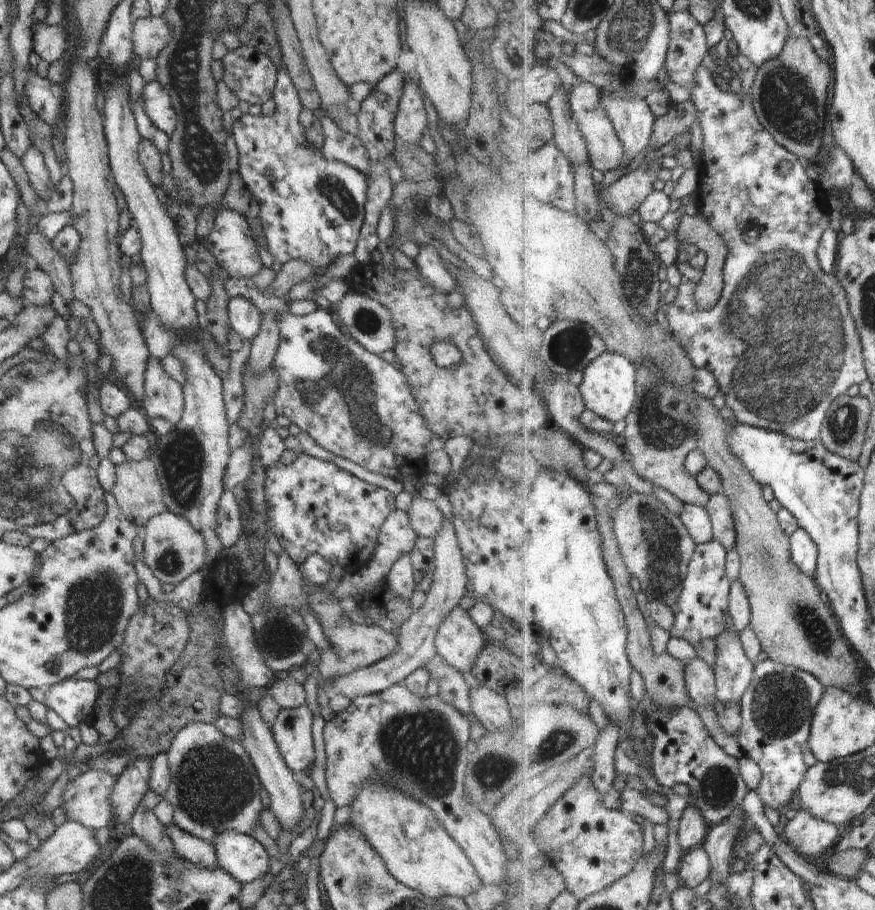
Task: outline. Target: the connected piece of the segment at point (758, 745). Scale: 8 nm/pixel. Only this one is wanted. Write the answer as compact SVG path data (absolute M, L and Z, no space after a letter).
M768 658L756 665L752 684L743 698L745 731L738 741L744 754L762 766L763 779L756 792L760 794L764 808L770 807L782 814L800 792L810 770L804 762L804 746L811 739L814 714L827 688L814 673L788 663Z

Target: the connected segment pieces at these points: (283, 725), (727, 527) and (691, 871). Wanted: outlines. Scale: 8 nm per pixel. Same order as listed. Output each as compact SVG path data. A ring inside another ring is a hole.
M305 703L294 709L280 709L271 731L274 742L290 772L304 771L314 760L312 712Z
M725 493L715 494L707 509L715 528L715 539L729 550L737 550L738 531L733 512L733 501Z
M703 846L692 849L682 860L678 872L681 883L688 888L704 884L713 872L713 860Z

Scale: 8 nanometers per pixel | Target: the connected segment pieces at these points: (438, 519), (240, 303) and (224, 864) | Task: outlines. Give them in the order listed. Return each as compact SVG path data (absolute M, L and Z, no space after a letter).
M413 497L412 504L406 512L418 537L434 539L445 520L436 503L423 497Z
M232 297L228 301L228 320L232 330L240 334L242 340L252 342L260 332L261 314L250 298Z
M234 830L222 832L212 846L219 866L241 885L269 875L268 851L254 837Z

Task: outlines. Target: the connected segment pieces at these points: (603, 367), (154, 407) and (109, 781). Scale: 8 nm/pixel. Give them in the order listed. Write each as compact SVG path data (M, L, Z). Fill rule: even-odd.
M608 350L586 368L580 387L589 410L612 420L614 424L627 420L640 398L637 365L625 354Z
M151 356L147 361L146 372L144 373L144 402L142 402L142 408L146 412L146 420L152 428L152 432L156 436L164 436L178 424L184 410L184 398L182 392L182 385L178 384L175 380L172 380L164 368L162 368L162 362L160 358Z
M90 770L69 781L60 805L66 813L66 820L78 822L93 831L107 828L113 821L110 794L116 780L112 774Z

